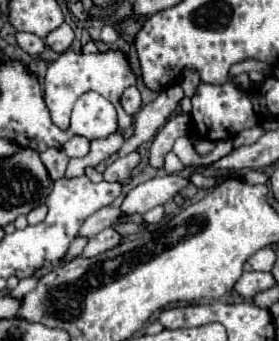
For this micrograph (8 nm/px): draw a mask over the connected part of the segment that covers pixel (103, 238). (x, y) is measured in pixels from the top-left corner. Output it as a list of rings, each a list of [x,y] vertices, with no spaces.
[[[104,228],[100,234],[96,234],[94,238],[90,238],[88,246],[84,248],[82,256],[84,258],[92,258],[98,256],[100,252],[106,252],[110,248],[114,248],[116,244],[120,244],[120,234],[114,228]]]

